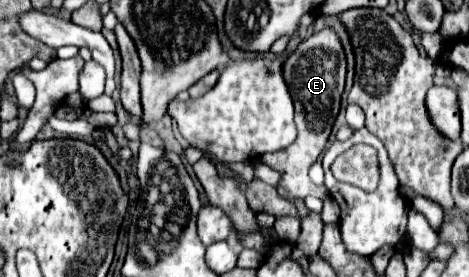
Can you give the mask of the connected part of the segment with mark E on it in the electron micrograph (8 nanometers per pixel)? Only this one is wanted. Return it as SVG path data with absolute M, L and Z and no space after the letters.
M326 26L324 30L302 40L296 46L296 50L284 60L282 74L284 74L284 82L290 90L294 110L296 110L294 120L298 126L298 138L288 148L272 152L272 154L264 154L260 158L270 168L280 172L280 182L278 182L276 190L288 202L304 200L308 194L324 200L328 196L326 186L312 184L308 178L308 170L318 160L320 152L324 150L324 146L328 142L332 124L340 110L340 98L344 92L344 82L346 82L346 54L344 54L344 46L342 46L338 34L334 32L334 28Z

